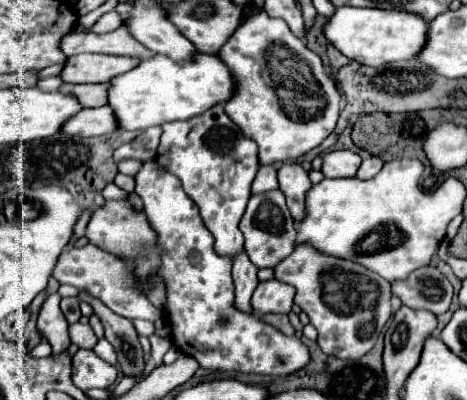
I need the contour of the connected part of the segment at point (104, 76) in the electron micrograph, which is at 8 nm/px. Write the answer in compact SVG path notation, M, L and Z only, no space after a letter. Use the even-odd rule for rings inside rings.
M82 53L66 61L60 77L66 83L108 83L116 75L134 69L138 63L140 59L128 55Z

